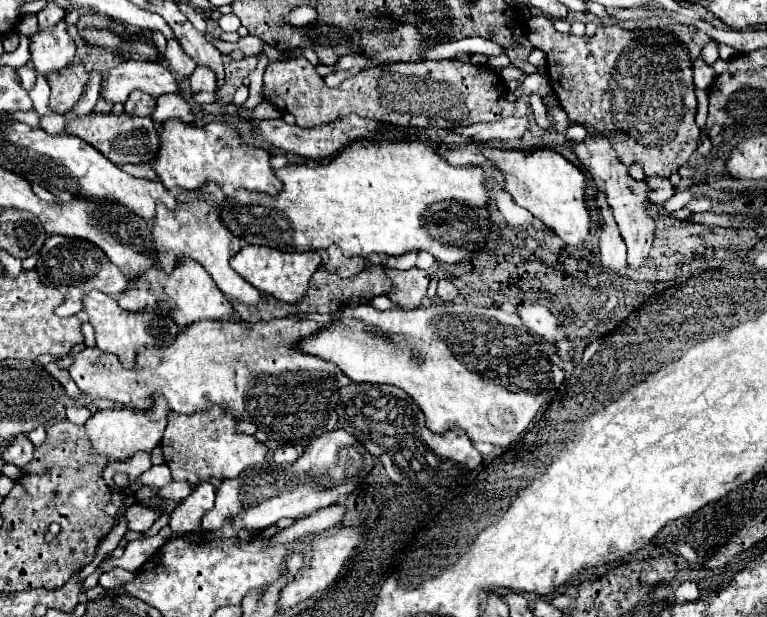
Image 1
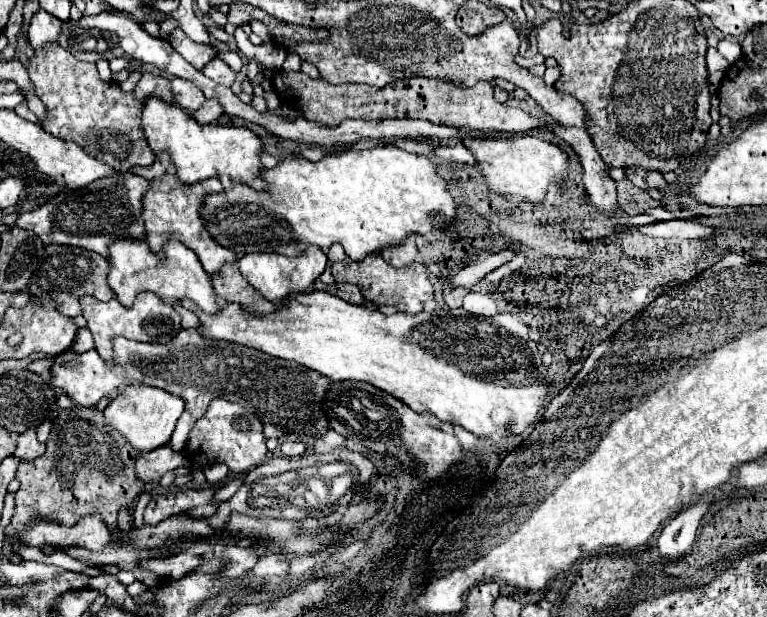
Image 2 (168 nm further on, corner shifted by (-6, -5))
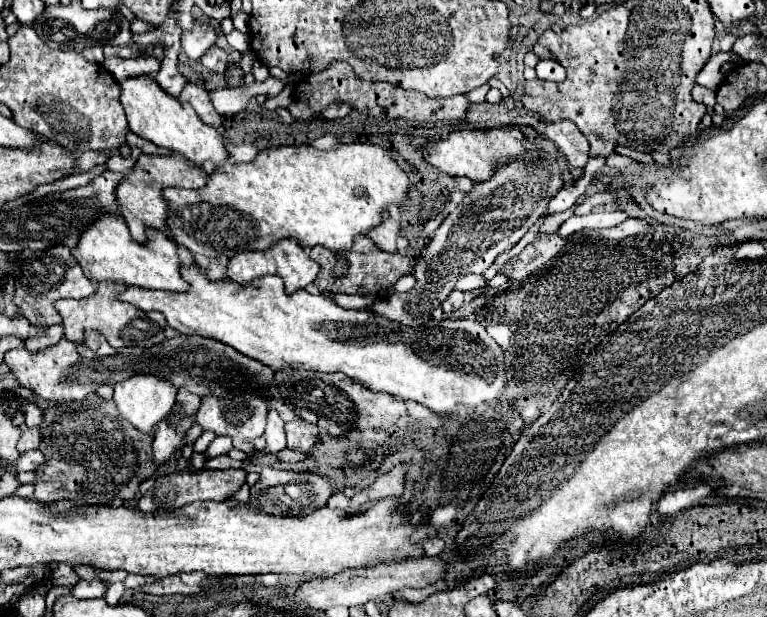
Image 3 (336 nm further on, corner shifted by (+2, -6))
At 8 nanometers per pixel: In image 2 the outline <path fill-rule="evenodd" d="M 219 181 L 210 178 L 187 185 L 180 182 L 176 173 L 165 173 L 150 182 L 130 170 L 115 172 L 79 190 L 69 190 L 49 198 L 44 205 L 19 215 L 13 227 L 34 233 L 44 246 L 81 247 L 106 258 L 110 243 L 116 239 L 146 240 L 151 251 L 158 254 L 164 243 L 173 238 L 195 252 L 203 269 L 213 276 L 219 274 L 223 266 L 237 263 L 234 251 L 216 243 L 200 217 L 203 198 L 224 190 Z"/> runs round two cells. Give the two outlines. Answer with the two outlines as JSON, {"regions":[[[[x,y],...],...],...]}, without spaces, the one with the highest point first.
{"regions":[[[[130,170],[115,172],[79,190],[69,190],[49,198],[44,205],[19,215],[13,227],[34,233],[44,246],[81,247],[108,258],[108,247],[116,239],[146,240],[142,199],[149,188],[150,181],[141,175]]],[[[165,173],[162,177],[153,179],[150,188],[142,199],[142,217],[145,224],[146,243],[154,253],[162,250],[169,238],[183,243],[199,258],[203,269],[210,275],[219,274],[223,266],[237,263],[234,251],[222,247],[207,232],[203,219],[200,217],[200,208],[203,198],[211,193],[223,191],[218,178],[205,179],[203,182],[187,185],[182,183],[176,173]]]]}

